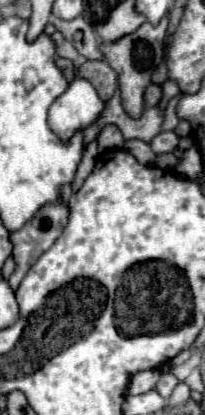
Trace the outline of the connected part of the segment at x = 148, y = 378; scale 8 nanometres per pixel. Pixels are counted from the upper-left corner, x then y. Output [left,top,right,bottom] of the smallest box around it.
[128,369,160,395]

